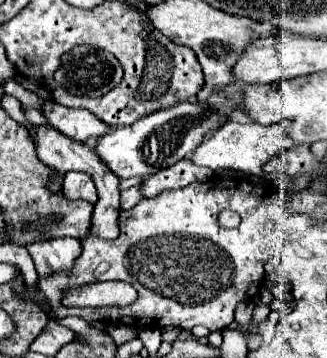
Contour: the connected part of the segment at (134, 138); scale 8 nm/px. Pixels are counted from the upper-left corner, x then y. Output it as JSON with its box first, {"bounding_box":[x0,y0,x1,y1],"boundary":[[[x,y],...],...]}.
{"bounding_box":[94,93,238,179],"boundary":[[[224,93],[212,97],[206,105],[202,103],[178,103],[176,107],[168,107],[166,111],[156,111],[132,125],[116,127],[108,131],[104,137],[98,139],[98,145],[94,147],[100,161],[120,179],[130,177],[148,177],[158,173],[160,169],[166,169],[180,159],[184,159],[188,153],[192,153],[202,139],[218,129],[220,121],[226,121],[228,115],[236,109],[238,95],[234,99],[226,99]]]}

